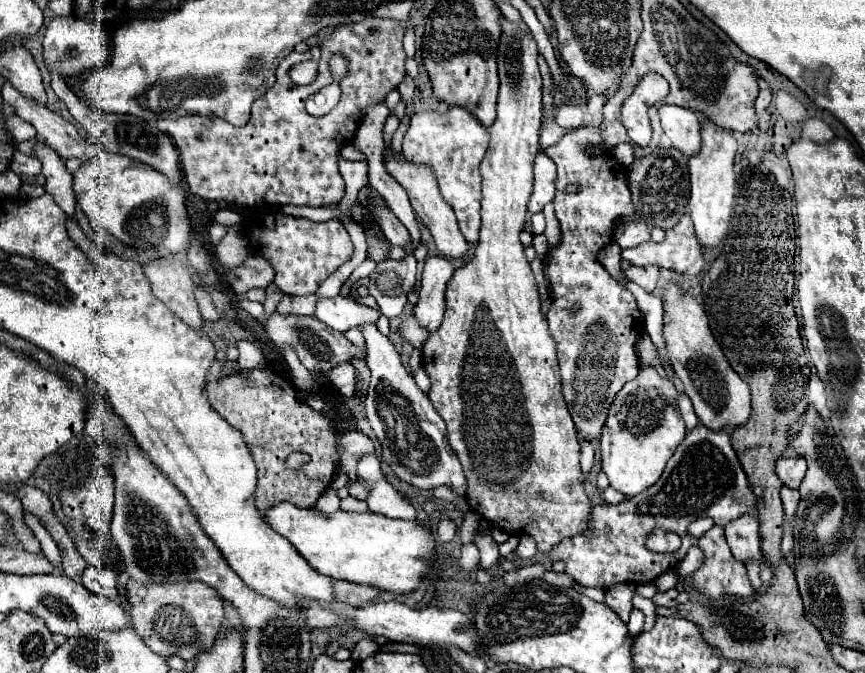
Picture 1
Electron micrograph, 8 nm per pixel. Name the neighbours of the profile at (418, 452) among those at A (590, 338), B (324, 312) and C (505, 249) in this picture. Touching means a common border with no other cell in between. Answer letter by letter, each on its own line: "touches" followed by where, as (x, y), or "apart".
A: apart
B: touches (365, 324)
C: touches (449, 442)

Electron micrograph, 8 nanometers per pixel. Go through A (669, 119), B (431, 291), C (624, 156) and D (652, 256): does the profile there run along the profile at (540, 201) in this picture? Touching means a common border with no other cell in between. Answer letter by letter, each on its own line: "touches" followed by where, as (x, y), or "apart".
A: apart
B: apart
C: apart
D: apart

